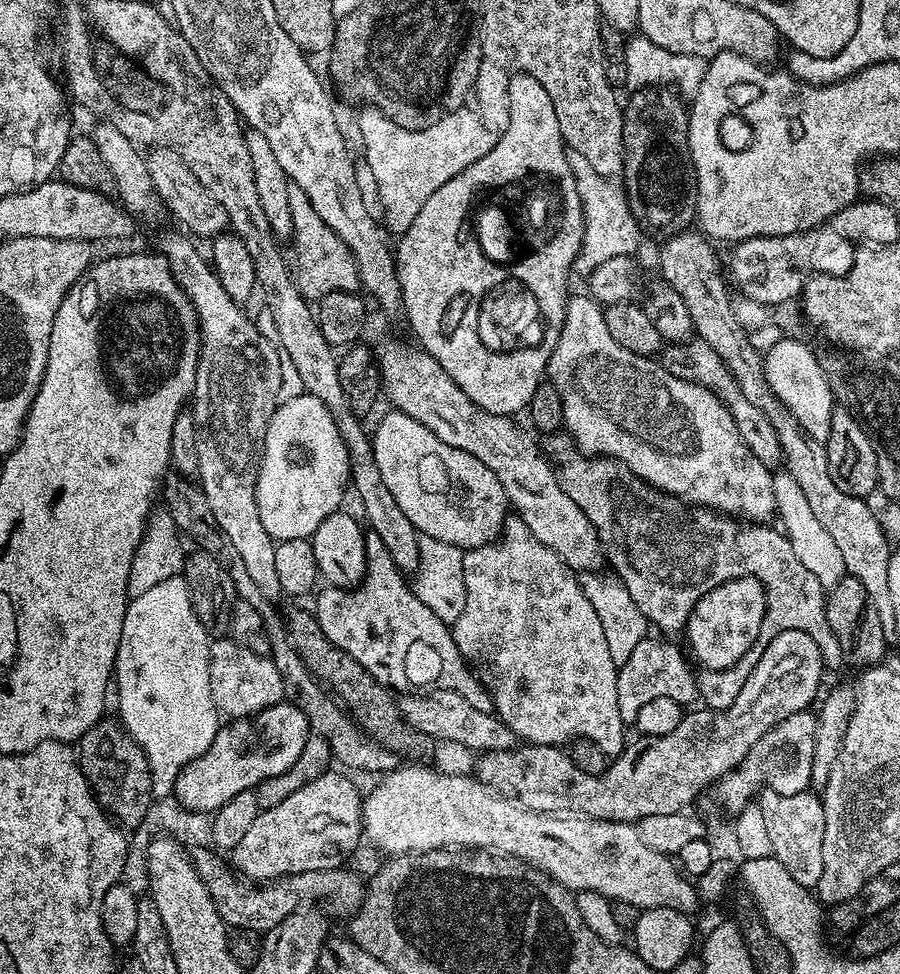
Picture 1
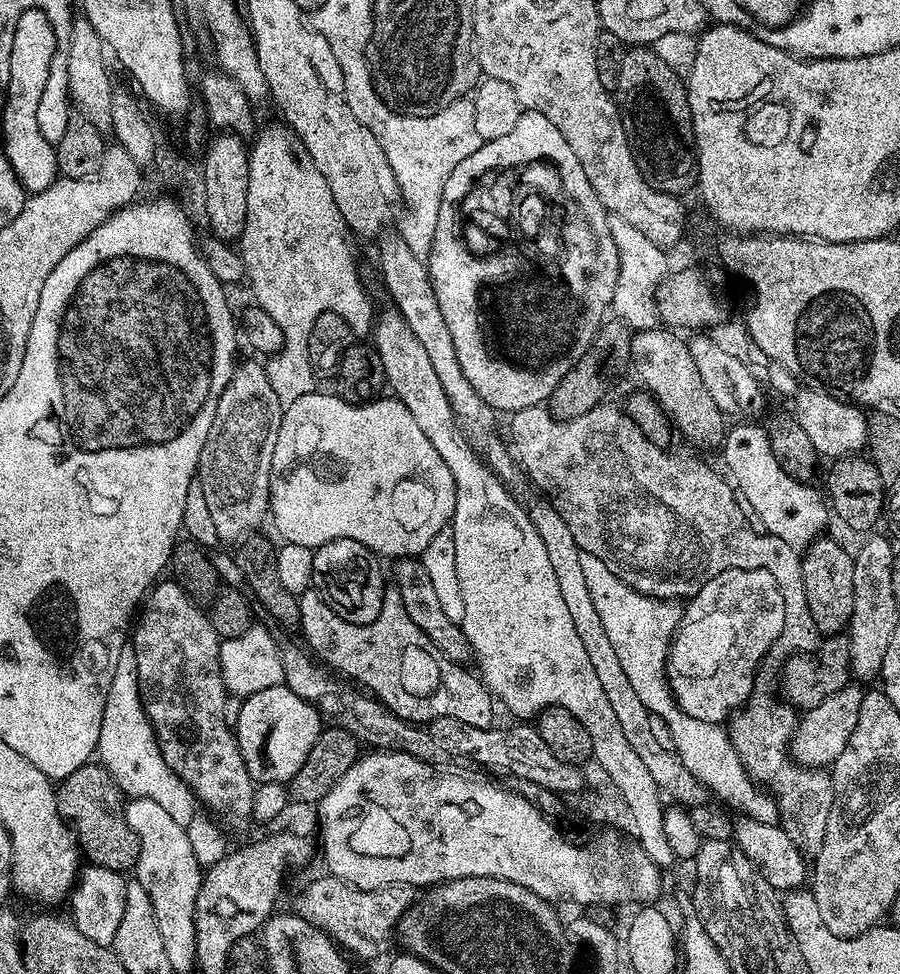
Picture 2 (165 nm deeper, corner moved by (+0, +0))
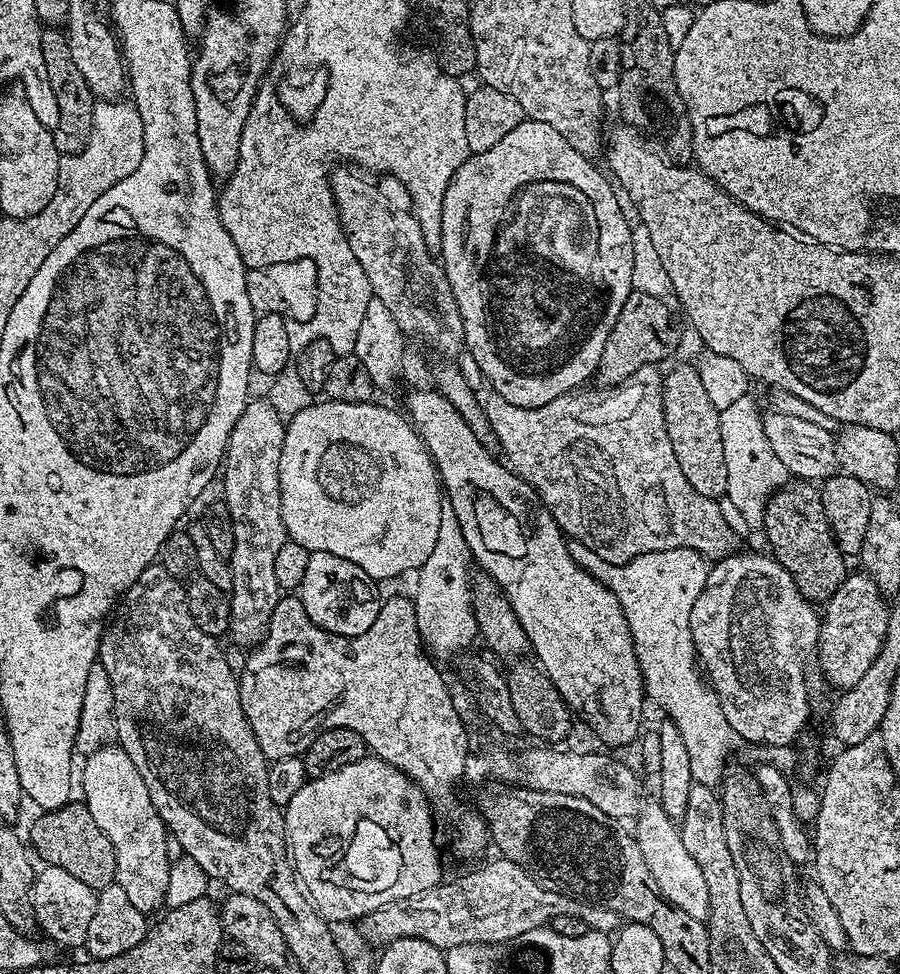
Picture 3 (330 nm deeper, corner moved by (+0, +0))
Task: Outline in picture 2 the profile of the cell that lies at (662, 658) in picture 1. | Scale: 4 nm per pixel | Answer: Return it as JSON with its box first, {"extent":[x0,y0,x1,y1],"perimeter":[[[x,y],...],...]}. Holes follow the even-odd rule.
{"extent":[668,568,784,725],"perimeter":[[[731,568],[710,578],[710,582],[683,605],[680,624],[668,648],[668,689],[679,708],[690,714],[690,718],[698,718],[698,722],[723,725],[748,701],[753,688],[757,687],[756,671],[764,655],[772,647],[777,647],[783,625],[784,599],[778,582],[774,582],[774,574],[766,570]]]}

